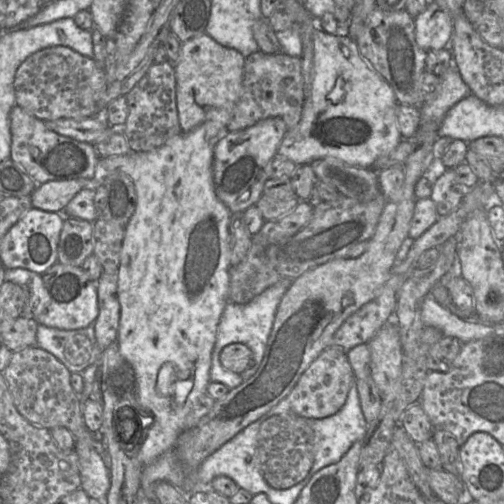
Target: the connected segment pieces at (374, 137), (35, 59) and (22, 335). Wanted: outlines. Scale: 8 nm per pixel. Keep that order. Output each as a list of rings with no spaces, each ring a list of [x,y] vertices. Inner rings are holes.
[[[317,27],[313,33],[313,51],[313,81],[310,94],[304,101],[302,115],[298,125],[294,129],[286,132],[278,147],[277,154],[291,160],[297,166],[311,164],[317,159],[334,157],[352,166],[371,168],[377,158],[392,151],[402,139],[397,122],[397,106],[399,103],[394,92],[389,84],[362,58],[355,41],[347,35],[347,30],[338,29],[337,33],[332,35]]]
[[[52,46],[28,56],[14,78],[16,104],[42,121],[86,118],[98,114],[99,93],[105,85],[104,65],[65,46]]]
[[[19,316],[13,321],[6,321],[1,326],[1,343],[15,352],[27,347],[36,346],[38,324],[33,318]]]

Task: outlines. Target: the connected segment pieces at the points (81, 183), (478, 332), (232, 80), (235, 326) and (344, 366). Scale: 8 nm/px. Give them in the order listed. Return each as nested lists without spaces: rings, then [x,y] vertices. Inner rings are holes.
[[[101,173],[93,178],[77,178],[70,180],[52,180],[37,184],[30,195],[34,208],[49,212],[63,211],[68,202],[82,189],[98,188],[101,183]]]
[[[431,293],[422,301],[420,317],[424,326],[434,327],[440,330],[444,337],[456,338],[461,344],[495,335],[501,328],[499,325],[460,318],[442,307]]]
[[[206,33],[181,43],[179,57],[174,64],[174,69],[176,76],[176,105],[182,132],[190,132],[207,121],[218,122],[227,128],[241,94],[244,65],[245,57],[239,51],[222,46]]]
[[[290,278],[280,279],[277,283],[267,288],[246,304],[237,304],[233,302],[228,302],[226,304],[218,324],[216,341],[212,351],[210,369],[211,382],[219,382],[226,385],[229,389],[234,389],[256,373],[265,353],[266,344],[273,327],[278,305],[284,294],[290,288],[293,280],[294,279]],[[232,343],[242,343],[250,348],[255,362],[254,367],[248,367],[241,374],[237,374],[226,370],[221,365],[220,353],[224,347]]]
[[[329,346],[304,371],[285,399],[289,401],[292,412],[300,417],[326,418],[336,414],[343,407],[353,380],[356,379],[347,353],[340,347]]]

